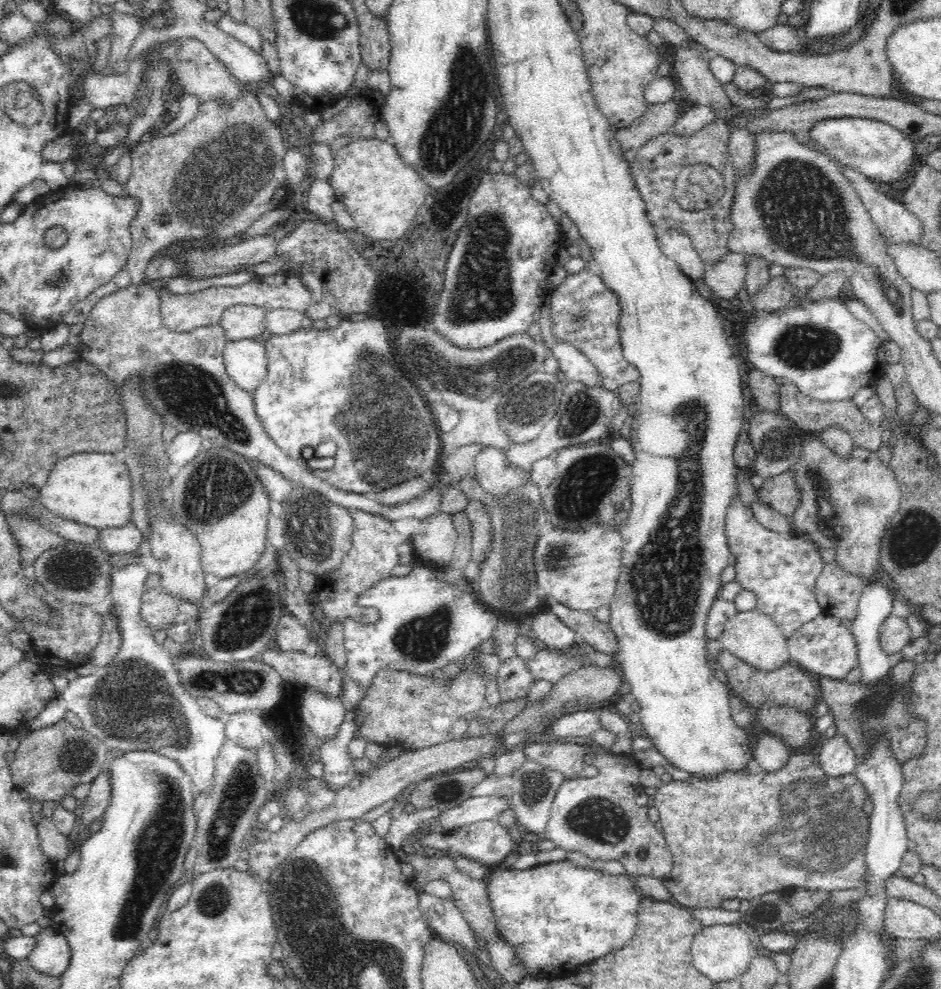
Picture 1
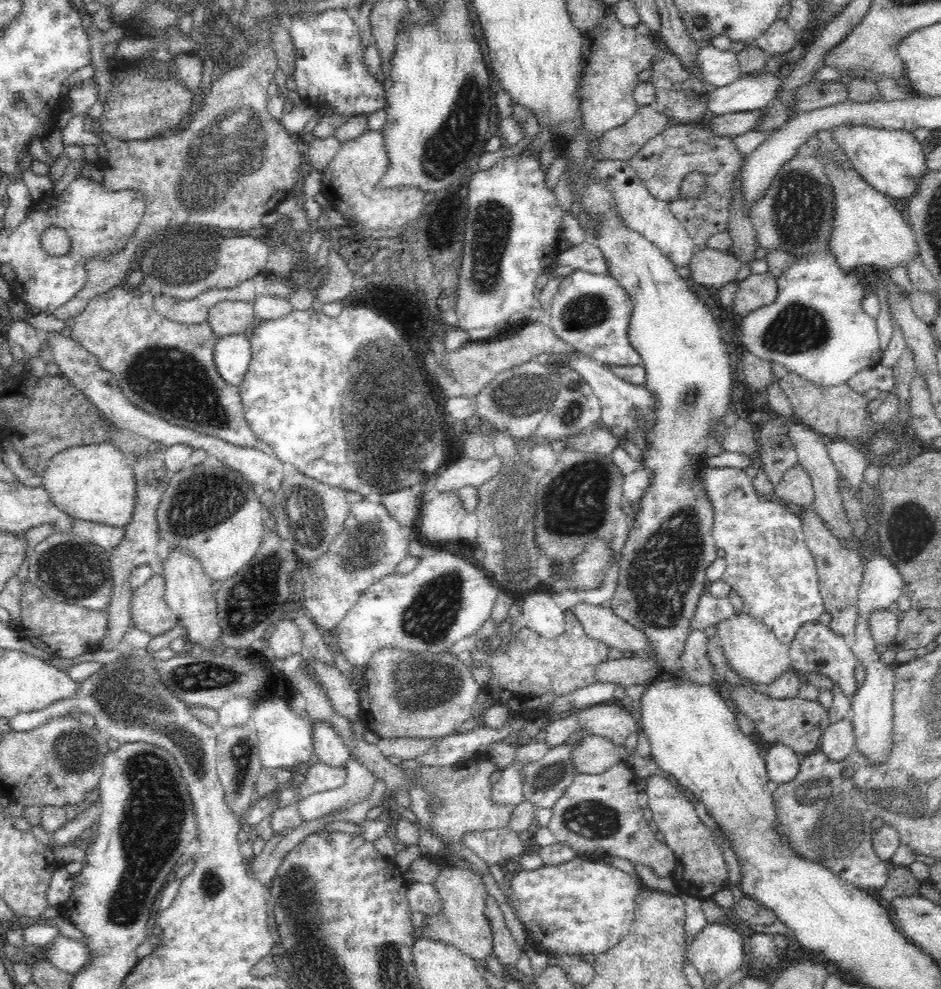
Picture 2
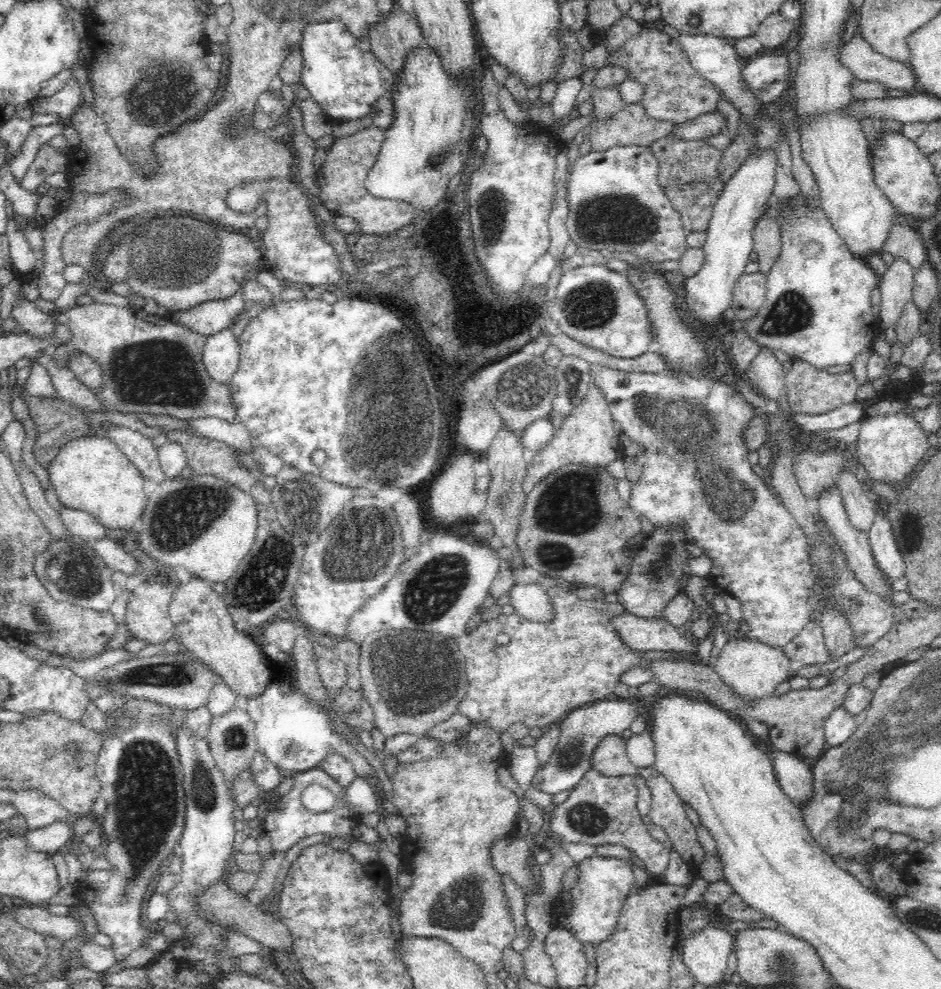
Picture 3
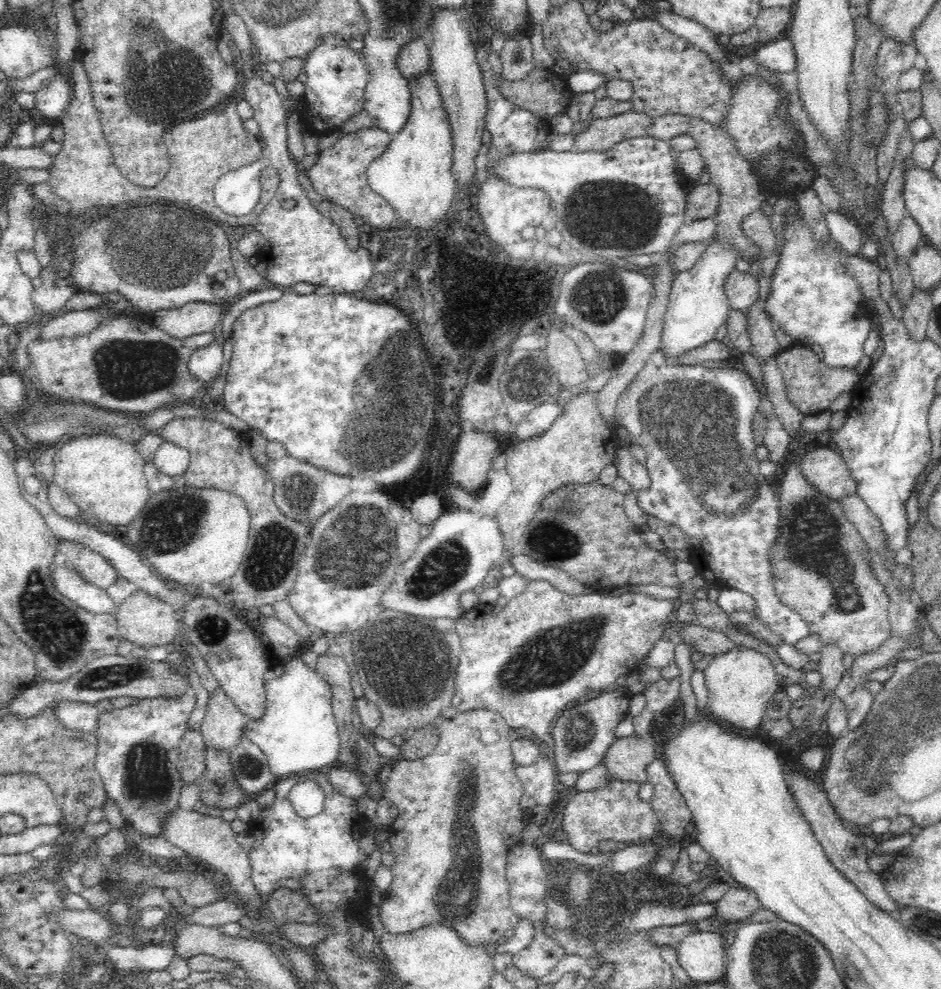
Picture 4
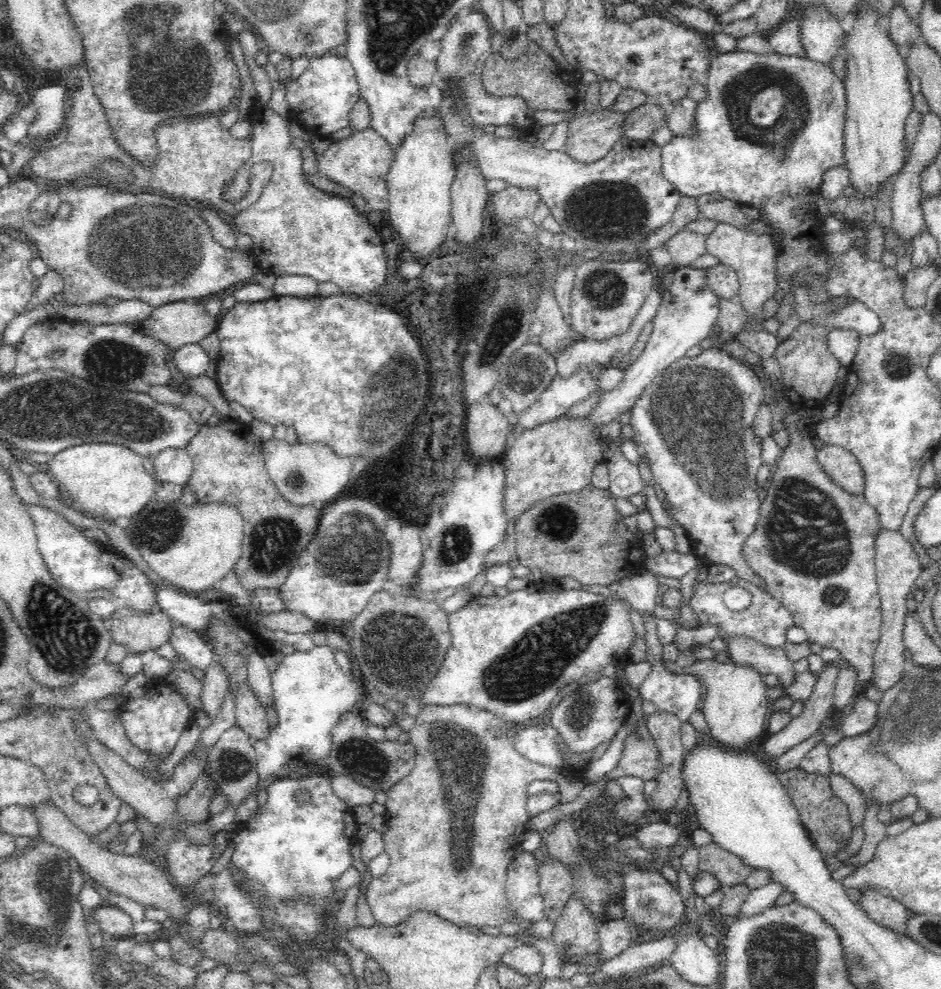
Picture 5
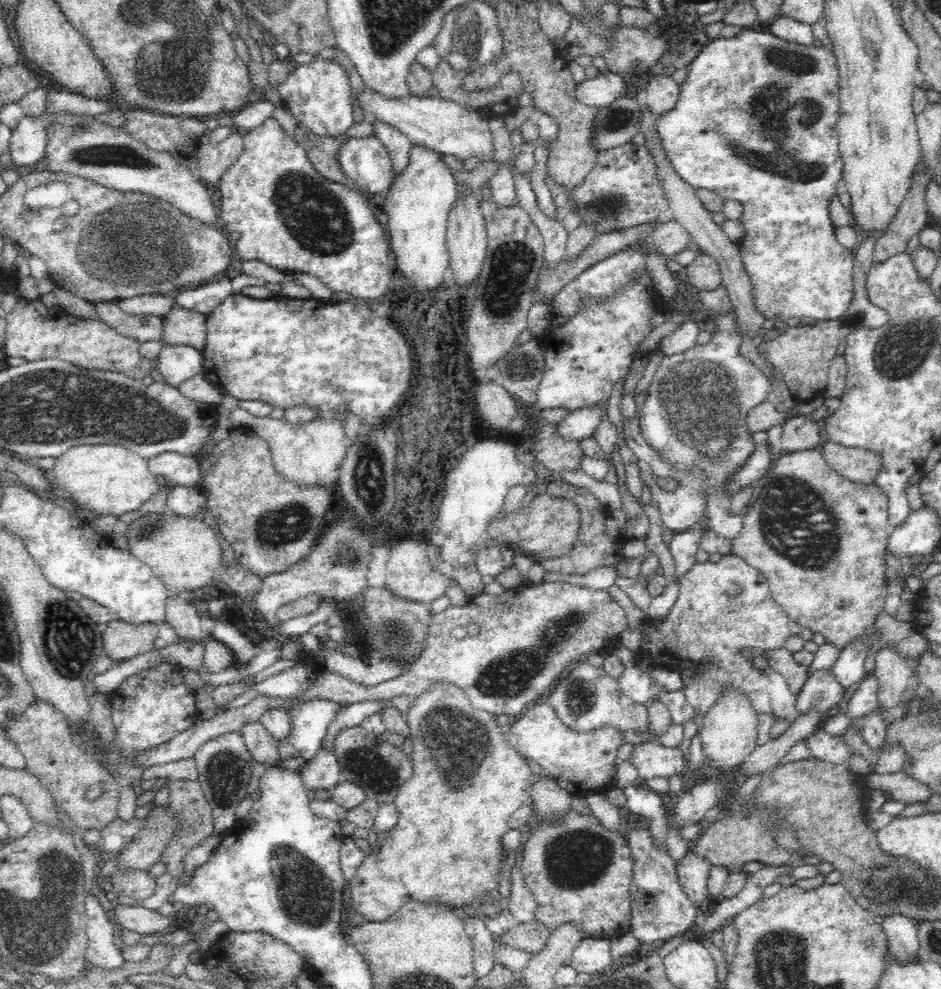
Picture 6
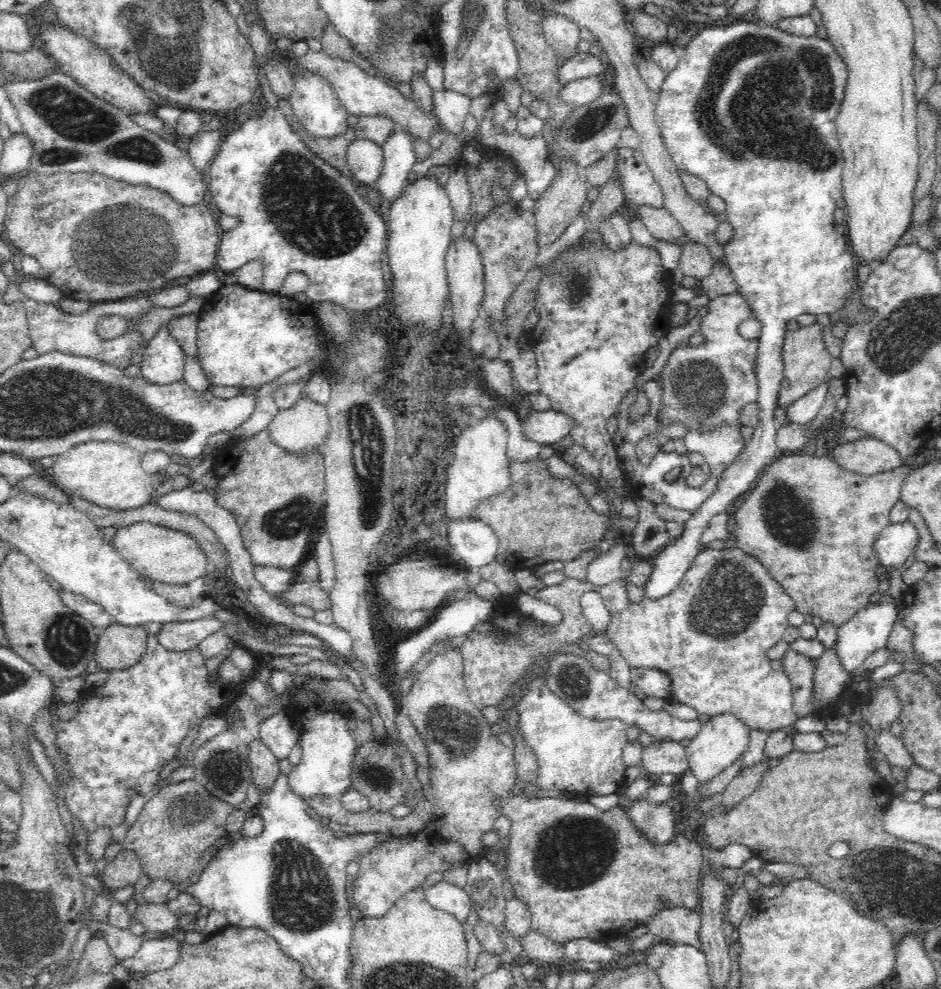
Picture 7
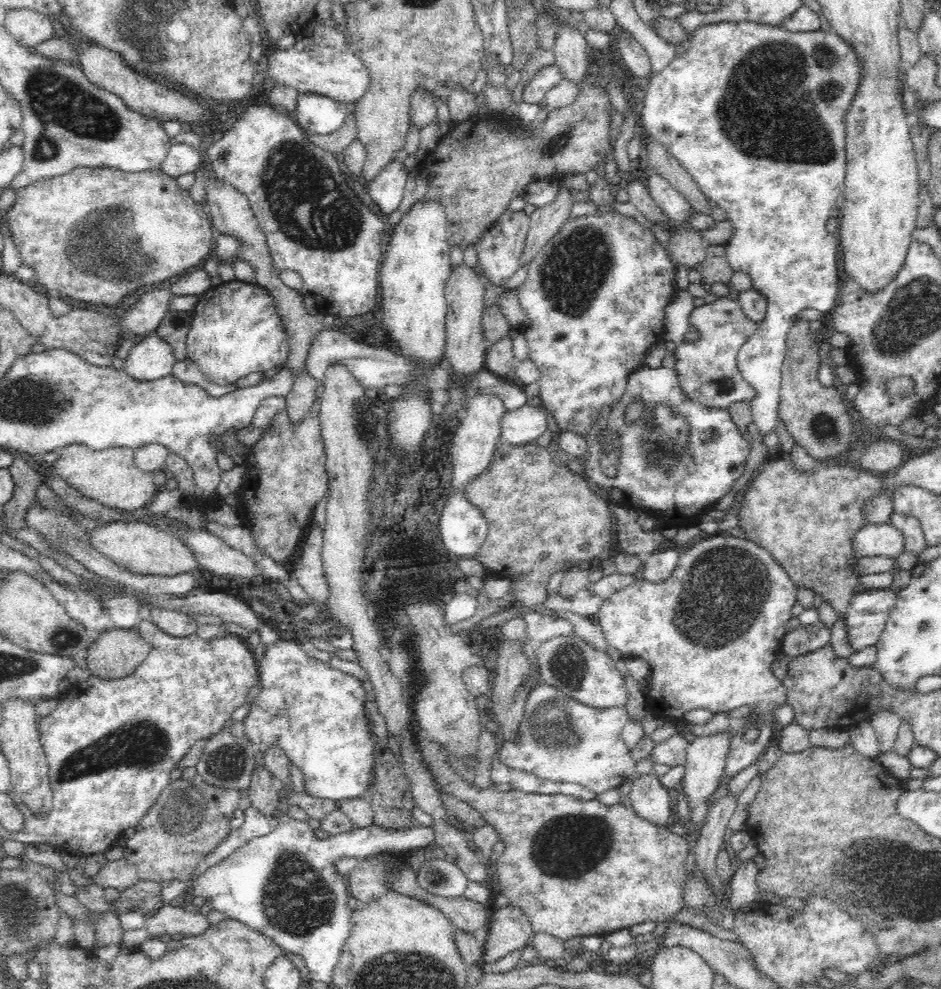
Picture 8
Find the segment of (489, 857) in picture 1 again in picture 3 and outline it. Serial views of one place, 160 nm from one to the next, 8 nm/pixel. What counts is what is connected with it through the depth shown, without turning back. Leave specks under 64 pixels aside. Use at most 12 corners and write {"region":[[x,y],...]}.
{"region":[[533,839],[496,840],[493,865],[525,895],[538,892]]}

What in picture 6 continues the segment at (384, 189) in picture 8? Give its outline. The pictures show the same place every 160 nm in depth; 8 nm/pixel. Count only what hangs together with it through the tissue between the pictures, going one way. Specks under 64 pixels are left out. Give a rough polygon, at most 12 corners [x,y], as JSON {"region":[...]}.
{"region":[[375,119],[388,149],[395,179],[406,170],[413,144],[395,126]]}

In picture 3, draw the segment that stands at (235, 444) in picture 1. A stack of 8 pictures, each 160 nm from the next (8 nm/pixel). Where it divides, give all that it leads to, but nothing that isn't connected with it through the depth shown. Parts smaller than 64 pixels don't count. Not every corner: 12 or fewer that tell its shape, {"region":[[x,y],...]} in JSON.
{"region":[[88,300],[54,362],[99,364],[105,410],[237,420],[206,336]]}

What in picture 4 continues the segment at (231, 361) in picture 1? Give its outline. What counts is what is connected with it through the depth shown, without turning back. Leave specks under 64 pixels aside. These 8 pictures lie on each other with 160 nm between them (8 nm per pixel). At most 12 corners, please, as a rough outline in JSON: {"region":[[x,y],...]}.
{"region":[[222,322],[214,326],[214,341],[196,349],[186,361],[193,378],[220,376],[224,362]]}

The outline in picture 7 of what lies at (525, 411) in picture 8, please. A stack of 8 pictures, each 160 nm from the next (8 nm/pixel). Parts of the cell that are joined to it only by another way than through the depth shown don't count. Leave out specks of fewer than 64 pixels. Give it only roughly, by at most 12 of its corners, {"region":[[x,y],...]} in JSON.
{"region":[[554,409],[532,410],[524,435],[552,445],[569,435],[571,418]]}

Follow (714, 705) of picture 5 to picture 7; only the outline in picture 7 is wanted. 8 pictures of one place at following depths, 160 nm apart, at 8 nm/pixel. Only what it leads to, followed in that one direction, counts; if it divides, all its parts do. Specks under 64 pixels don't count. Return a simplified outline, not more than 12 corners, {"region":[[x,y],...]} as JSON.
{"region":[[732,714],[710,718],[686,747],[708,783],[746,752],[751,732]]}

